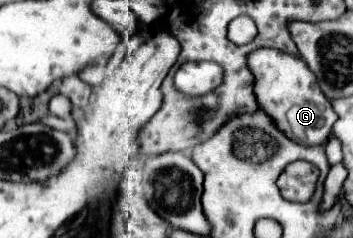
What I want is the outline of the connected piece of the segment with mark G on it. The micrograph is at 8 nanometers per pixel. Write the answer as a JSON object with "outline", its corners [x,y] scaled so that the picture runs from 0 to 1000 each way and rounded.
{"outline":[[[731,202],[697,235],[703,286],[720,311],[720,395],[742,462],[776,496],[793,546],[816,580],[850,605],[918,605],[952,513],[952,471],[935,420],[901,370],[895,319],[873,294],[867,261],[844,227],[816,227],[782,202]]]}

